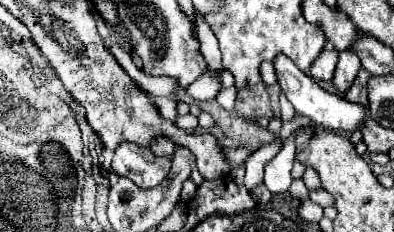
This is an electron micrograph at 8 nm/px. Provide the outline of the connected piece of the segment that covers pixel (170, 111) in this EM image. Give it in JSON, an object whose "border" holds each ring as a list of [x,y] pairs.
{"border":[[[156,98],[154,104],[156,104],[156,108],[160,110],[160,114],[164,118],[174,122],[174,118],[176,118],[176,102],[174,100],[170,100],[170,98]]]}

